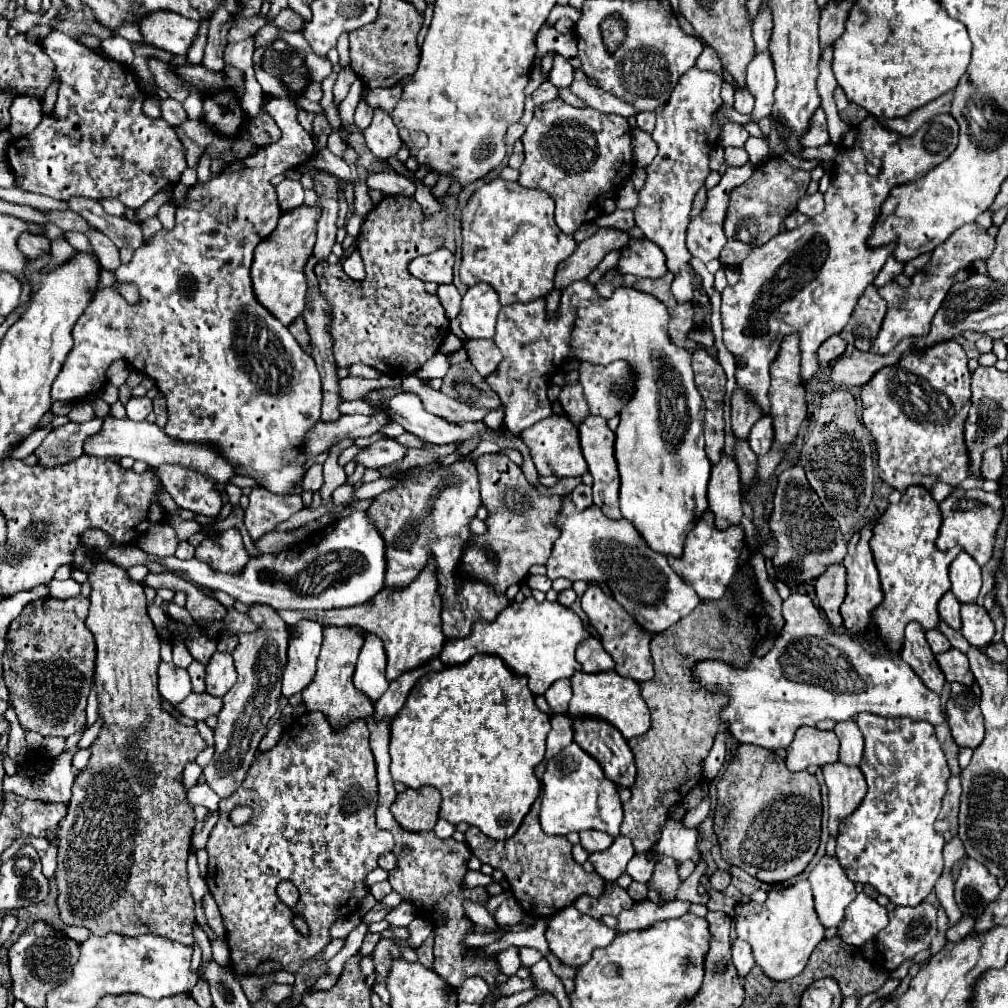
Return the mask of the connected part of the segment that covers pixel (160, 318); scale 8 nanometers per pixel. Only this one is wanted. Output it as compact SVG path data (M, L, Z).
M272 98L272 100L266 102L266 110L274 118L274 122L278 124L278 128L282 132L280 140L276 144L270 144L268 148L260 148L254 156L248 156L244 160L238 160L238 162L226 166L226 170L222 174L214 176L208 184L196 184L194 188L190 188L184 204L180 208L176 208L176 228L170 230L170 232L160 230L158 234L154 234L150 244L144 244L144 246L136 248L132 260L126 266L120 266L116 270L116 280L118 282L132 282L132 284L138 286L140 302L138 304L128 304L112 288L104 288L104 290L94 294L94 300L88 304L86 312L82 312L82 316L78 318L78 322L72 328L72 340L74 340L72 354L68 354L68 358L64 360L64 366L60 370L60 376L56 378L56 384L54 384L54 390L52 390L52 400L72 400L74 402L74 400L82 400L84 396L88 396L92 392L98 392L106 382L108 366L118 358L130 360L130 364L134 368L144 368L144 374L152 376L156 386L168 398L168 422L164 426L164 432L170 438L174 438L176 442L182 442L182 444L212 444L222 452L222 456L226 456L226 460L230 460L230 464L236 468L234 472L238 476L254 478L258 486L270 490L272 494L288 496L288 494L292 494L292 488L304 478L304 472L306 472L304 470L306 458L302 456L302 446L304 446L306 434L320 420L322 388L320 388L320 376L318 376L318 370L314 368L312 356L298 346L298 342L294 340L294 336L288 332L288 328L284 324L280 324L274 316L270 316L270 312L266 312L266 308L262 308L262 304L258 304L258 300L254 300L254 292L252 292L252 284L250 284L250 264L252 264L254 248L258 246L258 242L262 242L276 228L278 218L282 216L282 210L280 210L278 200L276 200L274 186L270 184L270 178L276 176L276 174L284 174L286 170L308 162L312 158L312 154L314 154L314 140L296 120L294 100Z

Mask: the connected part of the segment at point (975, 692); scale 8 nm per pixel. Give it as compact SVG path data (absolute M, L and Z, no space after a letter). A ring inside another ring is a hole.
M952 684L952 698L948 700L948 724L960 748L978 748L984 740L984 720L980 714L980 688L978 684L962 686Z

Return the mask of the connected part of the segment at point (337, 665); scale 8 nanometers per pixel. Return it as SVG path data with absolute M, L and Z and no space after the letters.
M324 626L324 644L322 644L322 652L318 656L318 672L316 672L314 680L310 682L310 688L306 688L306 692L302 692L304 706L310 712L322 712L326 716L328 724L336 730L348 726L352 720L358 720L358 718L366 720L374 712L372 702L366 700L366 696L362 696L362 692L358 692L352 684L356 658L358 658L362 644L364 644L364 638L360 634L360 628Z

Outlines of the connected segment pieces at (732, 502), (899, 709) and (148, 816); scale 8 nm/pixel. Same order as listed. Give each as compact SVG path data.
M722 454L722 460L712 466L710 488L708 488L710 512L716 516L716 528L726 530L728 526L740 524L740 474L732 458Z
M798 592L790 594L790 598L784 600L782 614L786 624L780 636L776 638L772 650L764 658L756 658L750 666L742 670L734 670L728 664L718 660L716 662L704 660L698 666L694 666L700 684L730 696L730 704L722 710L720 718L722 722L728 724L728 730L738 744L756 744L772 752L782 752L790 746L794 732L800 726L816 726L816 722L820 720L840 722L860 712L870 712L888 718L908 716L912 720L926 720L934 726L946 722L940 708L940 696L930 692L900 656L894 658L872 656L858 642L854 642L846 632L834 630L826 622L824 612L816 608L806 594L798 594Z
M100 560L90 576L88 576L90 584L92 584L92 592L90 592L90 614L86 618L86 626L90 628L90 632L94 634L96 640L96 668L94 668L94 688L98 694L98 714L102 716L104 724L100 728L98 738L92 742L90 746L90 762L88 766L78 772L74 786L72 786L72 798L68 802L68 812L62 818L62 822L58 824L58 832L56 832L56 840L58 840L58 868L56 868L56 886L58 886L58 910L60 910L60 918L64 924L68 926L84 926L88 928L94 936L106 936L110 932L116 934L124 934L124 936L140 936L140 934L156 934L156 936L164 936L170 940L176 940L180 944L194 944L194 936L192 936L192 928L196 922L194 916L194 900L192 900L192 892L188 886L188 872L186 872L186 858L190 852L190 840L192 840L192 826L194 826L194 812L192 812L192 804L186 800L186 788L182 784L182 772L184 766L188 762L194 762L196 756L206 748L206 742L202 740L200 732L196 726L182 726L178 724L164 708L162 708L162 698L158 692L158 660L160 660L160 644L158 644L158 636L156 636L156 628L152 624L152 620L146 614L146 596L144 596L144 588L130 580L126 576L126 572L106 560Z

